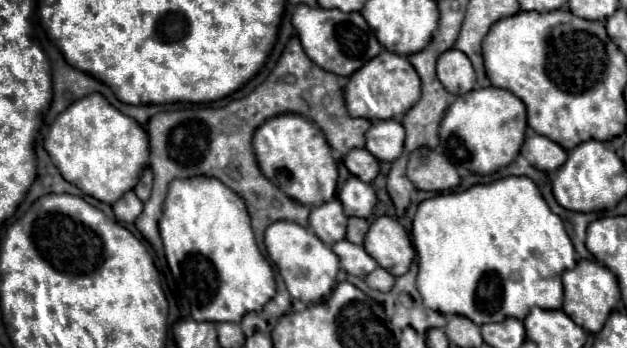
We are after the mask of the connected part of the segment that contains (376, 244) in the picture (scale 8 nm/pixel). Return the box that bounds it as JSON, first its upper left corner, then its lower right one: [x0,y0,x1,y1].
[364,216,414,276]

